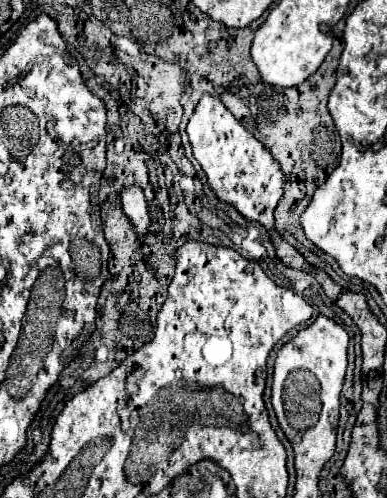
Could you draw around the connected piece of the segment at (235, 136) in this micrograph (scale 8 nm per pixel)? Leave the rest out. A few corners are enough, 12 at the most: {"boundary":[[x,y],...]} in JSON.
{"boundary":[[205,94],[187,124],[215,196],[263,224],[285,176],[269,150]]}

